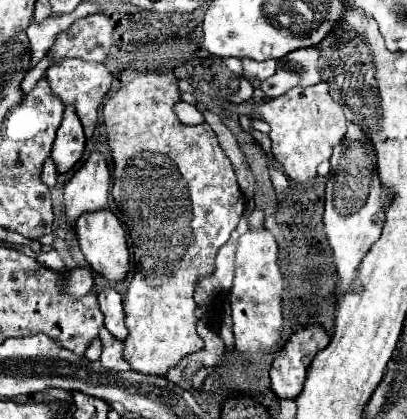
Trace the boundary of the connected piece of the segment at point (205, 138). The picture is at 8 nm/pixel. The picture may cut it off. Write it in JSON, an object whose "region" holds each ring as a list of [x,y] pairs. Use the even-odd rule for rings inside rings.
{"region":[[[137,73],[115,95],[111,93],[103,107],[107,141],[113,157],[111,195],[127,225],[135,261],[135,275],[123,299],[123,309],[127,313],[125,325],[129,329],[123,355],[133,371],[157,377],[165,377],[165,373],[183,357],[203,349],[203,339],[195,331],[197,317],[193,293],[199,281],[213,275],[215,255],[219,247],[229,241],[229,235],[245,209],[245,197],[237,185],[233,165],[219,147],[213,129],[207,123],[183,125],[177,119],[175,105],[181,101],[177,83],[179,79],[173,73]],[[139,185],[145,185],[145,205],[139,205]]]}

